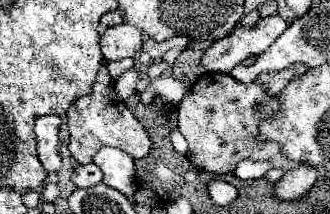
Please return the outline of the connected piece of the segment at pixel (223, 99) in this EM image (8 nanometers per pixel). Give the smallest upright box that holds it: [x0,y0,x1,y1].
[178,73,280,175]

